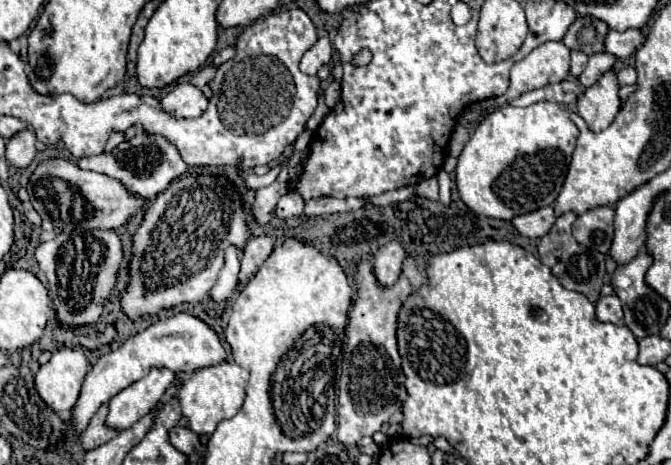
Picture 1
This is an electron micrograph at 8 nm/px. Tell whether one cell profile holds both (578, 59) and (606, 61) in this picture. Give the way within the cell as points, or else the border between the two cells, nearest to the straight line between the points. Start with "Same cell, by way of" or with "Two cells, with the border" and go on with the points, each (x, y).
Two cells, with the border (576, 79), (583, 73), (583, 70), (585, 69), (585, 66), (587, 65), (587, 62), (589, 61), (590, 57)

